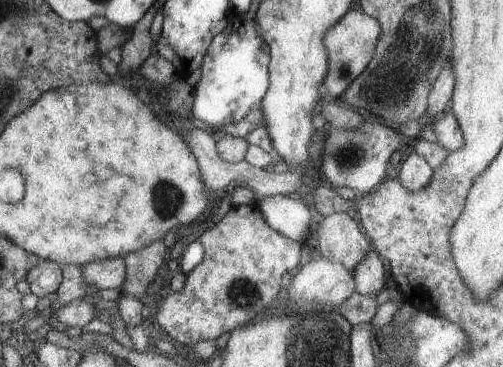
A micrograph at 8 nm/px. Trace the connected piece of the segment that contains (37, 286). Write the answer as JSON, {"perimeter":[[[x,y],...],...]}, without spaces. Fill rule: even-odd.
{"perimeter":[[[37,261],[35,267],[27,269],[25,280],[33,295],[37,298],[46,297],[54,293],[62,281],[62,267],[53,261]]]}

